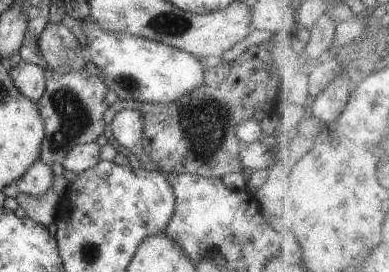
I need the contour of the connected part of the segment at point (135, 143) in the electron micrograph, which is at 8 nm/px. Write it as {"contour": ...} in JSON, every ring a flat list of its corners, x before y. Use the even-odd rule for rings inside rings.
{"contour":[[121,110,115,114,111,124,112,135,118,144,130,150,141,161,144,170,156,170,153,160,149,160,149,154,143,150,143,114,137,110]]}

